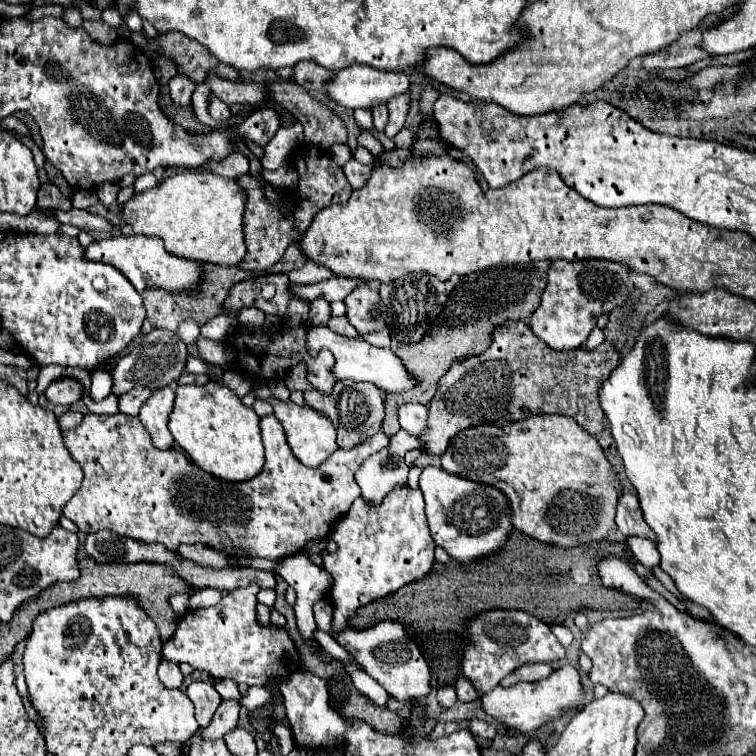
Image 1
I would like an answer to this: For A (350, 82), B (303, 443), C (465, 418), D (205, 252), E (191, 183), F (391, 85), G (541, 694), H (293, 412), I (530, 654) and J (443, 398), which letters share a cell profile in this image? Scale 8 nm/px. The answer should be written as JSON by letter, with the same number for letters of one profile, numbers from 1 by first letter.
{"A":1,"B":2,"C":3,"D":4,"E":4,"F":1,"G":5,"H":2,"I":6,"J":3}

